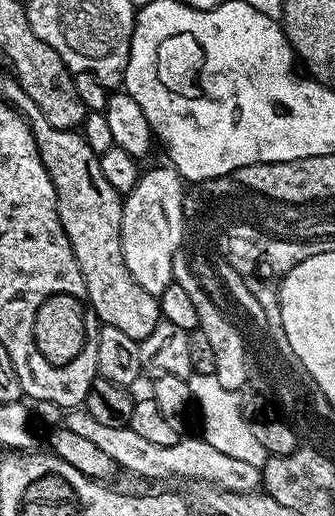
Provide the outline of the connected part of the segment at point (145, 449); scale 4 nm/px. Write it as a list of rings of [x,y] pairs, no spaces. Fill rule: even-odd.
[[[83,407],[74,408],[66,414],[65,426],[98,446],[117,463],[120,470],[127,470],[147,479],[193,479],[211,483],[209,485],[218,490],[245,494],[252,494],[262,486],[260,467],[236,460],[235,457],[212,448],[205,439],[195,435],[182,437],[175,445],[156,445],[144,440],[128,426],[117,428],[101,424]]]

